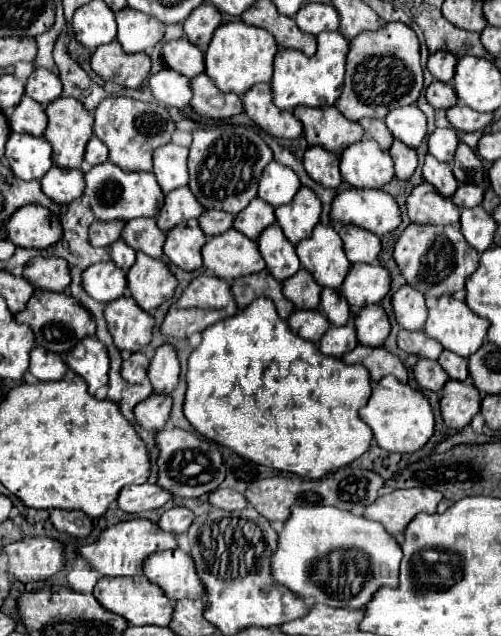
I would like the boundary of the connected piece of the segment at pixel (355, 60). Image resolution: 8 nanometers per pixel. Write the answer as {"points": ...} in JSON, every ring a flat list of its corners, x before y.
{"points":[[387,22,381,26,381,30,365,32,351,40,343,94,335,106,347,120,355,120,355,122,361,118,381,118,383,120,393,108,415,104,421,90,423,90,423,68,421,68,421,60,419,60,417,34,403,22]]}

